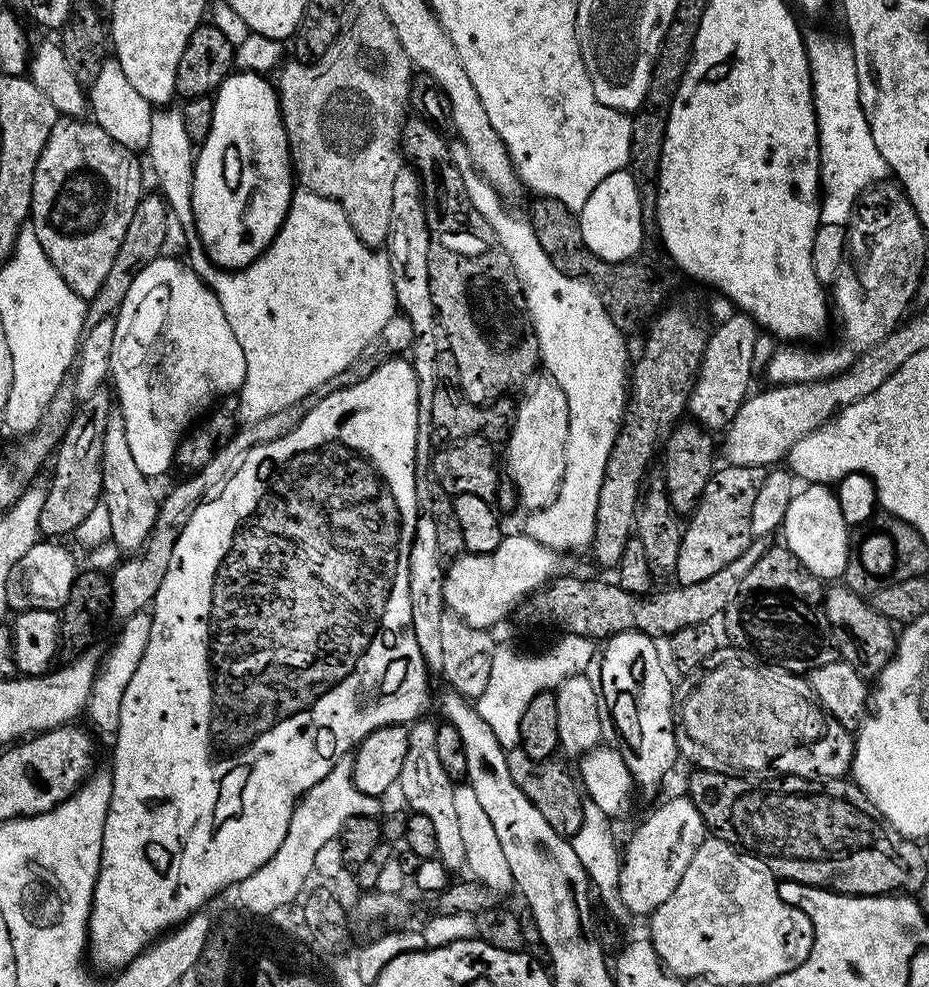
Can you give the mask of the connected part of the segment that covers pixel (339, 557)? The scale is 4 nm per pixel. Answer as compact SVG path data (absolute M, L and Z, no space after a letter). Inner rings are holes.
M393 358L385 361L365 381L349 388L338 388L336 392L323 397L315 408L306 414L306 418L298 423L294 430L290 430L284 437L276 438L265 444L254 446L246 454L246 462L238 470L234 478L230 478L224 491L213 501L206 501L194 510L189 524L186 525L181 536L174 546L170 557L169 569L162 578L154 599L154 607L150 615L149 641L145 653L138 663L138 668L126 685L122 696L121 712L118 714L118 726L114 733L116 749L112 752L112 801L106 814L106 826L102 834L102 854L100 855L100 873L96 876L96 885L92 895L92 912L88 915L88 942L87 955L100 968L116 968L123 970L137 955L144 951L161 934L176 928L188 919L192 913L199 913L204 903L211 896L223 893L237 885L240 881L250 878L254 870L266 866L270 858L281 846L286 837L287 827L290 826L291 815L294 814L296 804L301 797L307 794L316 783L322 782L341 758L349 755L374 730L385 728L387 724L401 724L415 721L425 715L424 707L428 704L428 671L429 665L424 659L422 650L418 646L418 638L414 638L412 629L412 615L410 614L410 546L416 529L416 513L418 511L418 489L416 487L416 439L418 438L418 382L411 363L404 358Z

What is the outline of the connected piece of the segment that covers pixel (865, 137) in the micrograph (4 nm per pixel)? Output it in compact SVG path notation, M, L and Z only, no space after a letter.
M811 36L806 40L808 50L808 69L812 71L812 105L816 108L816 133L820 135L820 186L822 195L820 198L820 223L821 224L843 224L847 225L852 218L852 210L856 207L856 201L860 196L868 191L874 184L879 184L889 175L888 163L882 154L878 154L878 146L874 146L874 138L870 134L870 126L864 117L864 111L860 105L860 95L858 94L858 70L854 66L854 54L851 43L847 39L839 40L836 36Z

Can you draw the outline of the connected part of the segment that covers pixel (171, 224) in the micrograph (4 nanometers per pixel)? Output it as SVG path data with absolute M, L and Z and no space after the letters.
M115 58L105 59L89 85L88 97L89 105L99 119L116 114L116 122L106 119L102 126L119 144L138 148L148 139L150 164L160 179L159 191L172 215L168 219L161 255L167 259L177 259L188 246L188 267L203 284L212 289L222 306L222 314L226 314L226 322L230 322L234 330L234 338L238 338L238 346L242 346L242 354L246 354L248 373L238 393L238 416L244 424L258 422L270 414L294 406L300 399L318 390L322 382L346 370L353 360L369 351L379 332L398 312L392 268L388 265L387 255L375 256L372 253L375 251L363 244L358 234L354 234L354 226L350 226L337 200L307 190L293 191L292 205L288 207L284 224L271 246L245 268L220 268L208 257L204 243L196 233L196 219L192 213L194 145L186 132L183 111L173 106L153 110L149 101L131 85Z

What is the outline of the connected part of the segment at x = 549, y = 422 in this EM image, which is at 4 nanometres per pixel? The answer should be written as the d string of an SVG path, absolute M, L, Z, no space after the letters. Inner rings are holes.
M548 376L543 377L540 379L537 377L527 385L523 393L525 396L520 406L518 404L515 409L514 421L511 423L509 437L506 441L506 447L508 447L506 462L513 480L511 483L515 488L519 503L521 500L529 511L545 507L558 493L565 468L566 438L569 437L569 407L566 396L555 380Z

